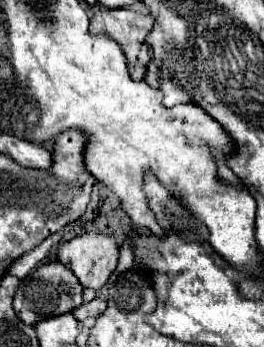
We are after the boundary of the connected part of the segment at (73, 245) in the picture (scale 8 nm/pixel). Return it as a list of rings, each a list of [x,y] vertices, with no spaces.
[[[83,234],[61,242],[57,246],[57,258],[75,272],[83,288],[101,290],[117,268],[119,250],[111,236]]]

